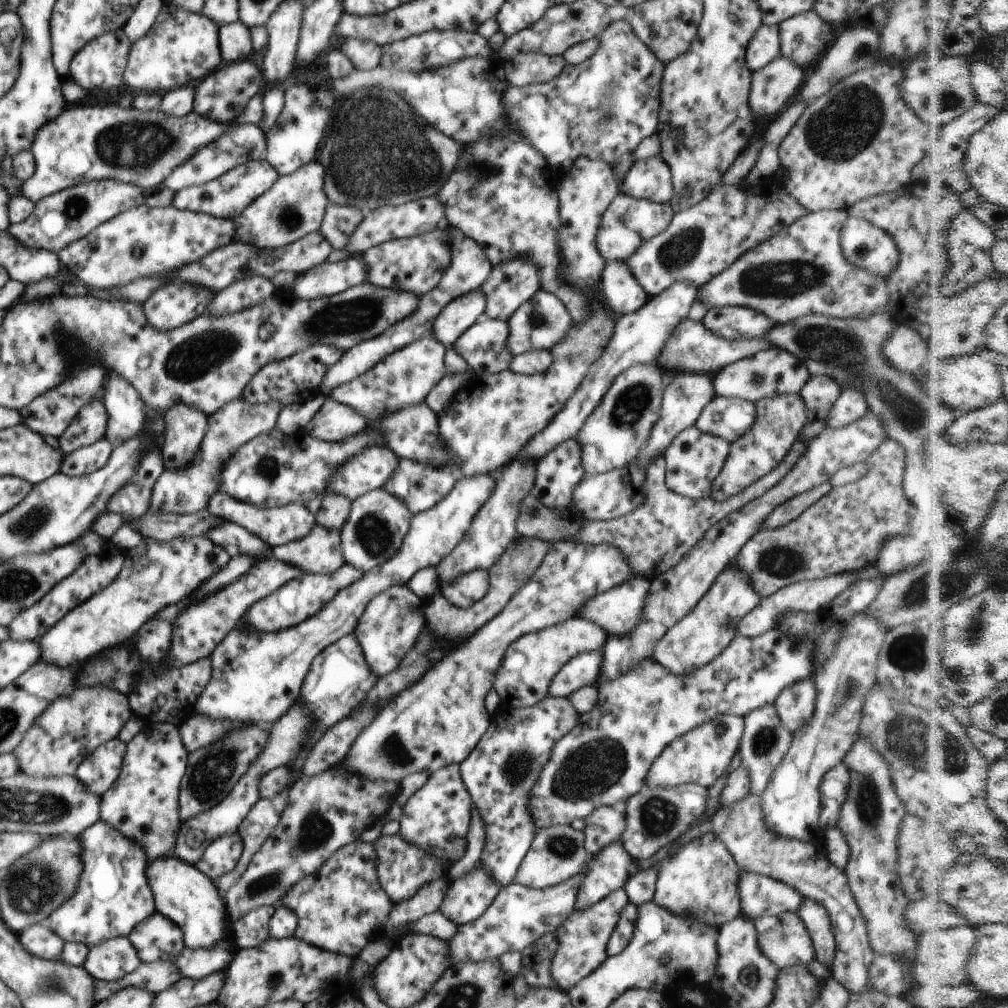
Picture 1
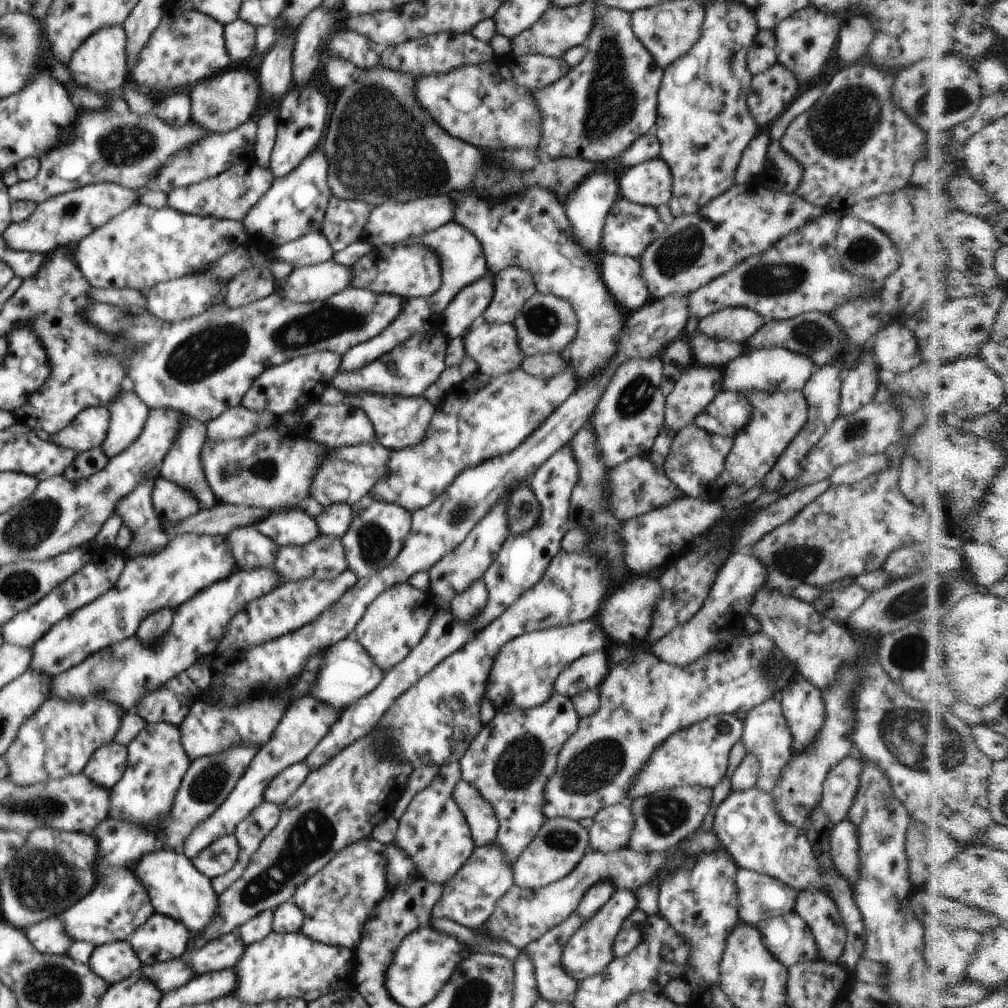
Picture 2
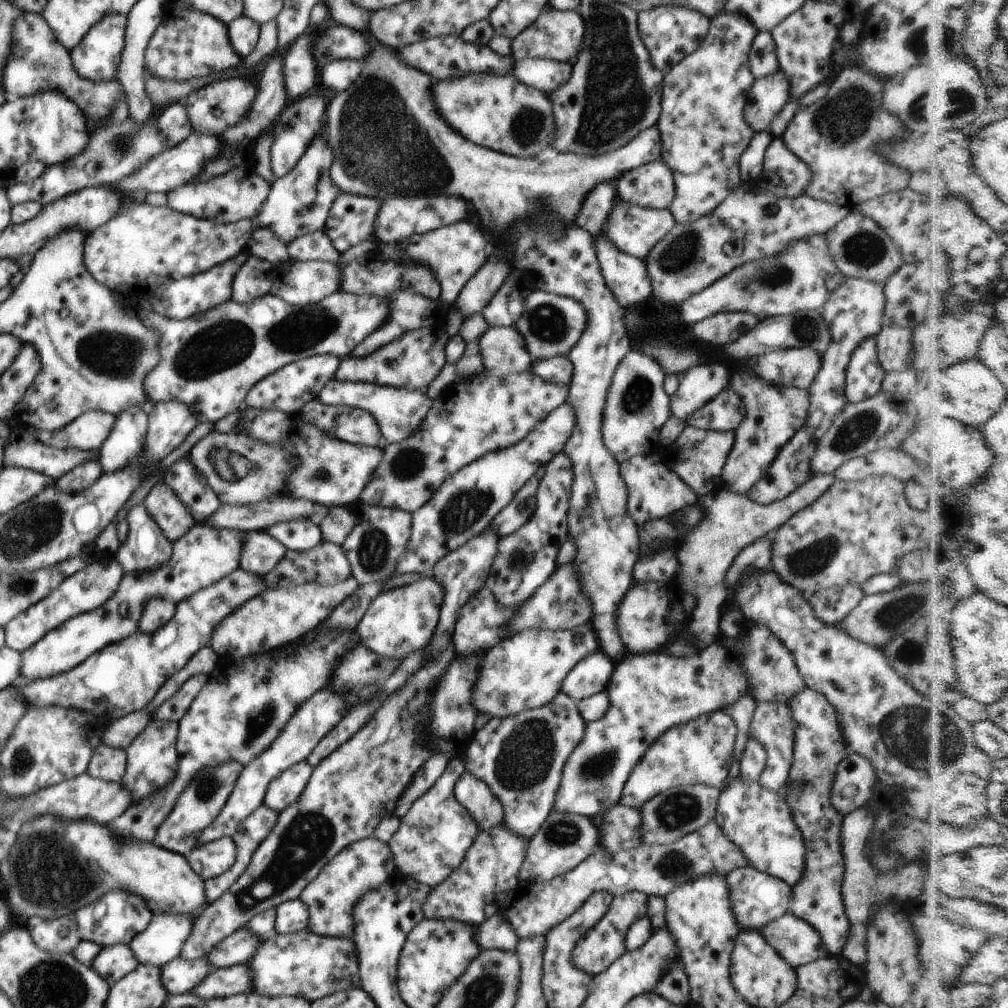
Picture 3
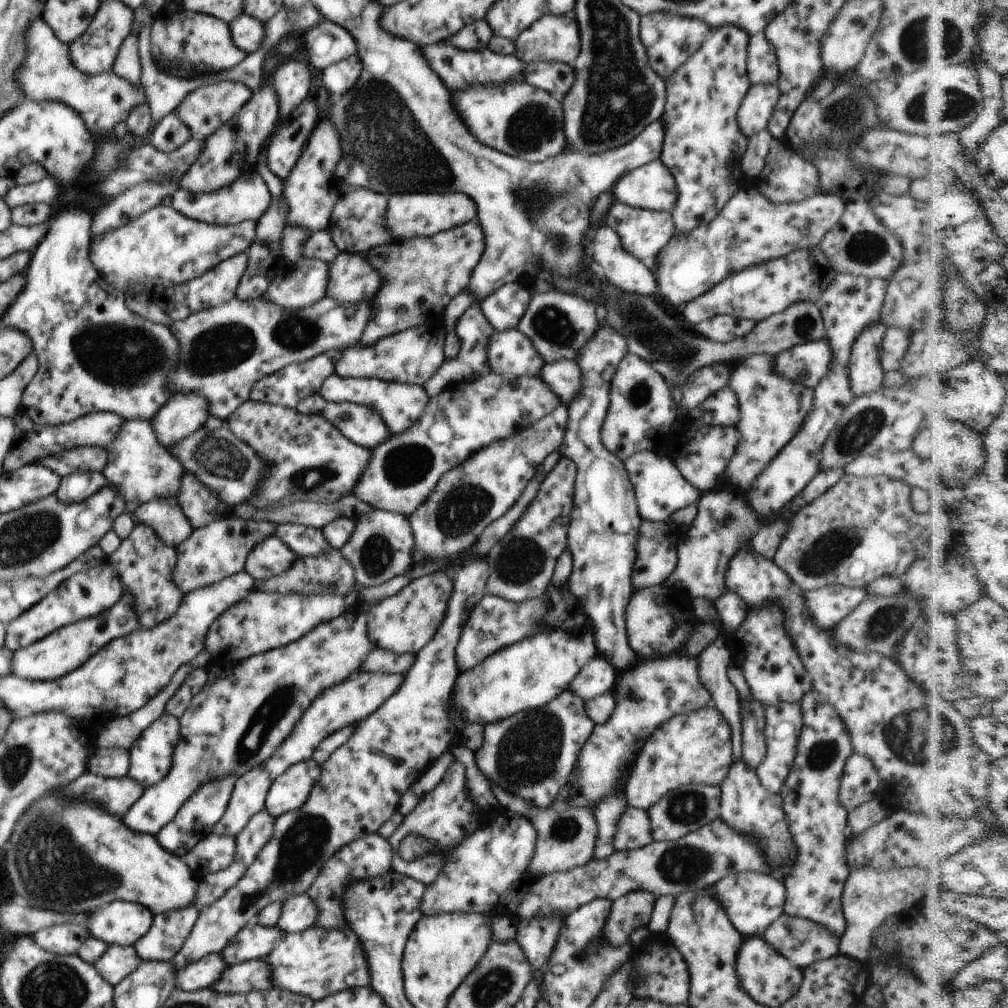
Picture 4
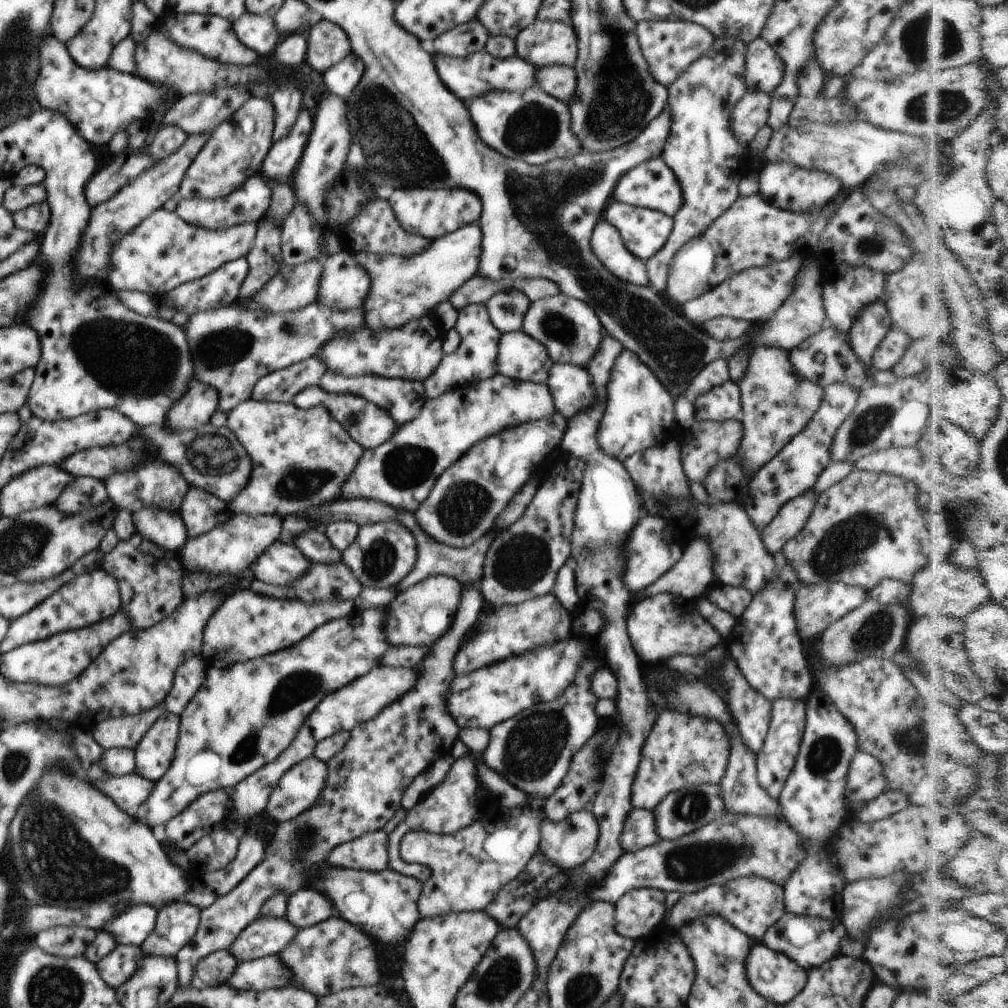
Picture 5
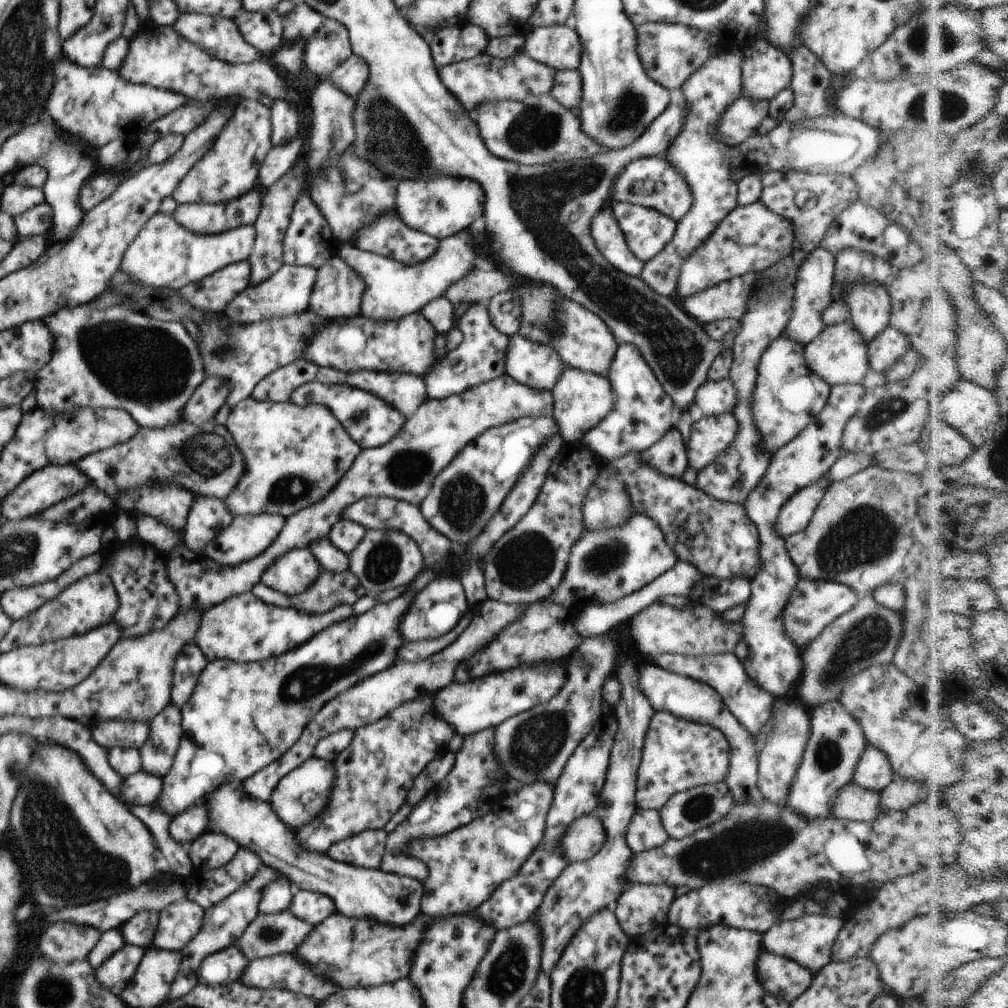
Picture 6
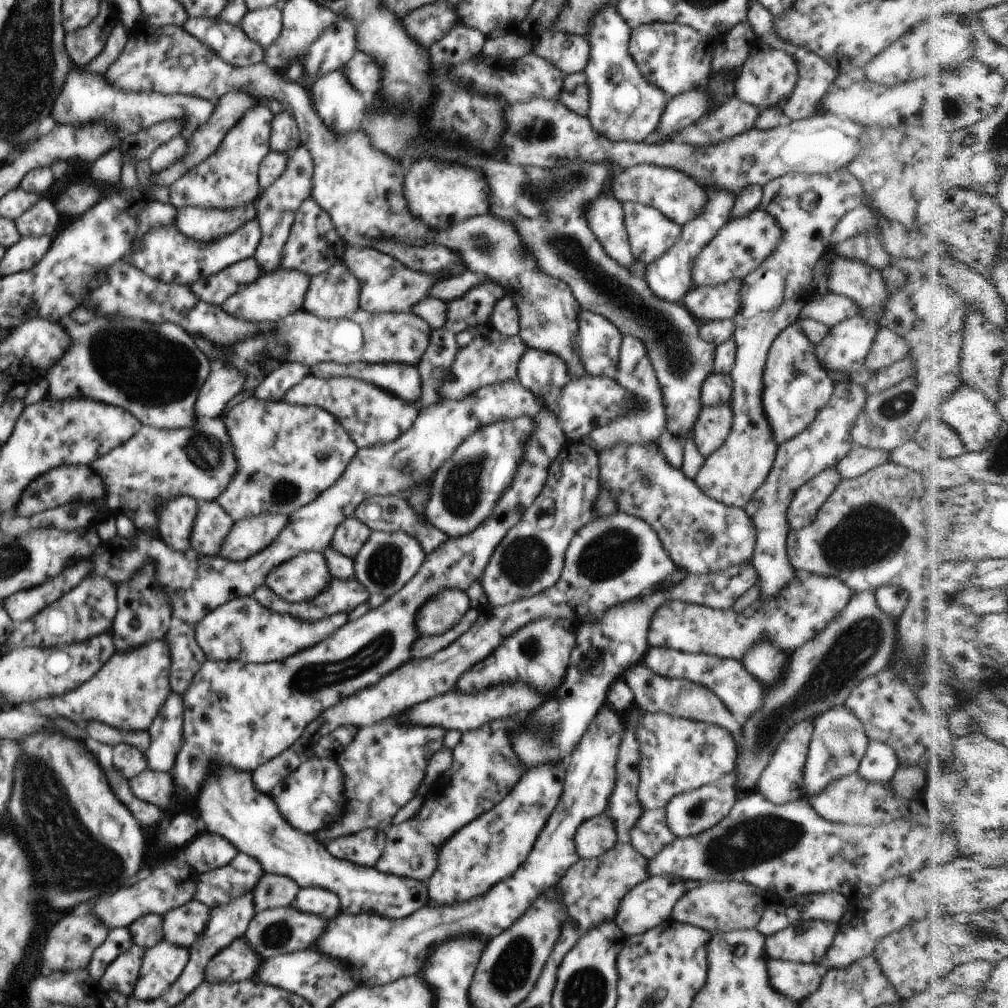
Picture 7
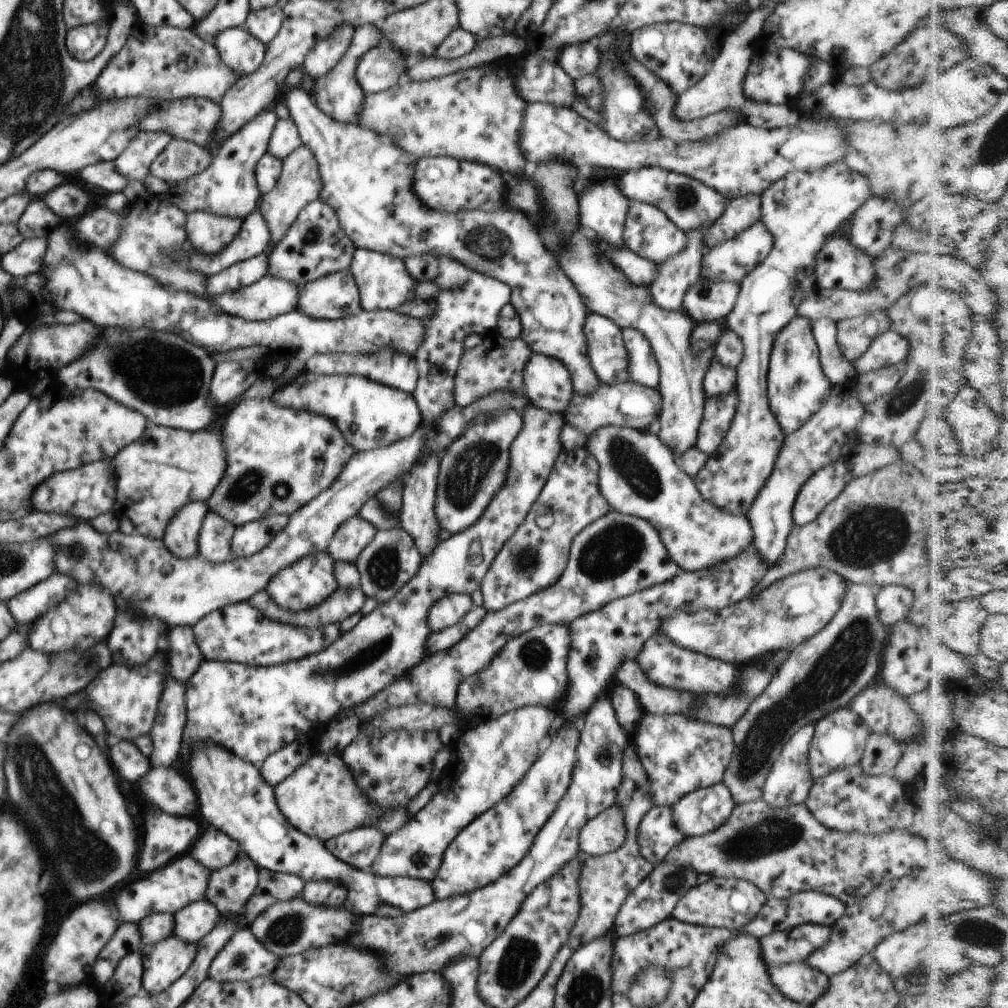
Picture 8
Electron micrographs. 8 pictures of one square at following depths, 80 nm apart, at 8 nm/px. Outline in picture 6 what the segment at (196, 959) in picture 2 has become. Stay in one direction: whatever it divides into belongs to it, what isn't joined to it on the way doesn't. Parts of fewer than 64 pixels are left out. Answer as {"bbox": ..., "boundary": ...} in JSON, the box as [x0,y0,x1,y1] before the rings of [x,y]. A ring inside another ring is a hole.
{"bbox":[236,909,315,961],"boundary":[[[289,909],[276,914],[260,913],[246,927],[236,946],[250,961],[294,953],[315,926],[296,918]]]}

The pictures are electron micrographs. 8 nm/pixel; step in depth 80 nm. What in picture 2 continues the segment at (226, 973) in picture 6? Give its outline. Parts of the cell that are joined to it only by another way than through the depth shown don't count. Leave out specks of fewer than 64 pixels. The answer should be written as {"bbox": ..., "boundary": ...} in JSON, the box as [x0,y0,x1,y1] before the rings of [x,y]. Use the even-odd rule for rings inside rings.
{"bbox":[140,957,198,995],"boundary":[[[182,957],[155,965],[144,965],[140,973],[148,977],[164,995],[186,986],[198,975]]]}

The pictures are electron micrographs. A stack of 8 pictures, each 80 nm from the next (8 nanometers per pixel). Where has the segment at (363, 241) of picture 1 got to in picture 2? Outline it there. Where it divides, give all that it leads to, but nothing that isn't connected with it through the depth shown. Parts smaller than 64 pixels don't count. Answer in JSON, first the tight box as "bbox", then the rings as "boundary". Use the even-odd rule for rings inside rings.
{"bbox":[361,196,454,249],"boundary":[[[430,196],[412,202],[390,201],[372,208],[364,225],[361,240],[369,242],[375,249],[383,245],[398,245],[410,237],[417,237],[440,228],[454,218],[454,202],[449,196]]]}

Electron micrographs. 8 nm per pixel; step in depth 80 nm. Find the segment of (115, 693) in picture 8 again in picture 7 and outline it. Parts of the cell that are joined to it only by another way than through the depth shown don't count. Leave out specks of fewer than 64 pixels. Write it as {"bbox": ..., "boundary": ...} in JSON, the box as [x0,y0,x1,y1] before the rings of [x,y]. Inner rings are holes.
{"bbox":[24,642,171,731],"boundary":[[[150,642],[142,648],[116,652],[110,660],[76,690],[56,698],[38,699],[24,710],[40,712],[54,718],[62,716],[72,722],[100,720],[121,731],[147,731],[171,691],[170,648],[166,642]]]}

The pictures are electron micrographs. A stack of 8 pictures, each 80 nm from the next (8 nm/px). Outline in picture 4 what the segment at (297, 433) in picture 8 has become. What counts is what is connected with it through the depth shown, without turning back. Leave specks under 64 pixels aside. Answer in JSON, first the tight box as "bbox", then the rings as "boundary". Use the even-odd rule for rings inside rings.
{"bbox":[226,398,371,509],"boundary":[[[249,398],[226,423],[268,464],[259,487],[244,502],[254,509],[273,509],[304,500],[336,502],[352,494],[371,457],[369,449],[348,440],[324,415],[305,414],[301,408],[254,402]]]}

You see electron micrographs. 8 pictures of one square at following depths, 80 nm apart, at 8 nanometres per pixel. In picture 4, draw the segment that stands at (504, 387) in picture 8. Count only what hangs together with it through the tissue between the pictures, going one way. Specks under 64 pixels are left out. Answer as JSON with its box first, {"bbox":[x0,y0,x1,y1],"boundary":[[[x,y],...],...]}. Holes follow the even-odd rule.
{"bbox":[424,303,496,397],"boundary":[[[474,303],[464,311],[464,314],[457,320],[453,330],[460,339],[461,347],[458,354],[451,359],[445,360],[441,367],[424,384],[424,390],[429,397],[440,397],[441,392],[457,385],[467,383],[475,378],[486,376],[492,372],[489,365],[488,345],[491,336],[496,332],[495,328],[484,316],[479,303]]]}

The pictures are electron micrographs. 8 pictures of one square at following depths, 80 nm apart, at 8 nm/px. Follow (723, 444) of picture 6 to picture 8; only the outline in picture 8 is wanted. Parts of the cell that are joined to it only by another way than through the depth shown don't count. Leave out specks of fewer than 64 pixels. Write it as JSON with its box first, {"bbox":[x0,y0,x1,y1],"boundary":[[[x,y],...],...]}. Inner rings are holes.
{"bbox":[696,386,739,454],"boundary":[[[735,386],[734,391],[730,391],[727,395],[710,397],[705,400],[696,444],[696,447],[704,454],[715,453],[725,439],[737,411],[738,401],[739,396]]]}

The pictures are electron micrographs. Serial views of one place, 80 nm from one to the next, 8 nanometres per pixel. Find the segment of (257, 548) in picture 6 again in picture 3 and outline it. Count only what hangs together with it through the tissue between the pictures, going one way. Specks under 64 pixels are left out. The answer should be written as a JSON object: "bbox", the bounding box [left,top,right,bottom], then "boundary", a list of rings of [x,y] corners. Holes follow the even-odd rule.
{"bbox":[20,523,250,680],"boundary":[[[195,523],[184,536],[173,542],[172,560],[166,566],[154,572],[144,572],[140,576],[124,574],[116,594],[106,604],[92,612],[68,619],[34,646],[23,650],[20,674],[36,680],[67,673],[108,644],[138,632],[138,618],[144,608],[144,598],[148,600],[154,596],[162,596],[166,600],[180,602],[202,590],[204,586],[210,586],[232,574],[240,566],[240,555],[247,532],[250,531],[217,529]]]}

